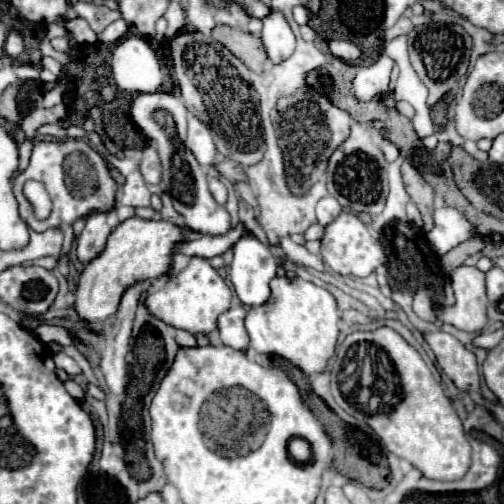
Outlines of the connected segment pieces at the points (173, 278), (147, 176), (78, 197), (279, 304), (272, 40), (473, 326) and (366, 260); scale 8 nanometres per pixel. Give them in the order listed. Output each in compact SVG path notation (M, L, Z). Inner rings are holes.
M192 257L186 269L182 269L180 273L172 273L162 289L146 297L146 307L154 317L162 319L172 327L186 329L190 333L210 333L212 329L216 329L218 315L230 309L230 299L232 299L230 287L208 263L208 259Z
M148 145L144 149L144 157L140 163L140 171L146 183L160 183L162 179L162 163L158 159L158 151L154 145Z
M50 141L50 143L36 143L30 163L24 173L20 173L14 179L14 195L20 205L20 215L22 219L34 229L34 231L46 231L50 227L60 227L62 223L74 223L78 217L88 215L88 213L100 213L100 211L110 211L114 205L116 197L116 181L110 177L108 167L104 161L84 143L80 141ZM26 181L40 181L44 183L50 199L52 199L52 213L48 219L40 221L34 217L30 201L24 197L24 183Z
M274 277L270 281L272 295L264 305L250 307L246 315L246 331L250 335L250 347L256 353L278 355L300 367L306 375L320 373L326 369L334 355L338 341L340 309L332 293L304 279Z
M270 9L270 15L264 17L262 41L268 51L268 59L272 63L278 63L278 61L288 59L292 55L296 39L294 39L294 33L292 33L282 11Z
M460 265L452 273L452 289L456 295L454 307L444 307L438 311L438 317L444 323L452 323L454 327L470 333L478 333L486 325L486 287L484 287L484 273L474 267Z
M340 213L336 221L332 221L322 237L322 249L320 255L324 261L342 275L354 275L354 277L366 277L370 275L378 265L386 263L386 251L378 239L374 239L368 231L368 227L352 213Z

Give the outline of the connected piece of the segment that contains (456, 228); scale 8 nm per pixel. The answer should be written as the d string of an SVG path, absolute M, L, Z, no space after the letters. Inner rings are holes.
M442 207L434 211L434 229L426 235L428 243L438 255L454 249L456 245L474 237L476 231L470 221L452 207Z

